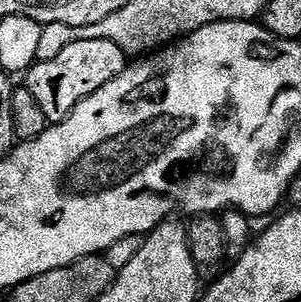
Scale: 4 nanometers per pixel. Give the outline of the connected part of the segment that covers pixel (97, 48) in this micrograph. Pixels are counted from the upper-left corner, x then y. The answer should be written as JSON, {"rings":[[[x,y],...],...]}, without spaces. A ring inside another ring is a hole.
{"rings":[[[78,40],[57,58],[41,60],[31,65],[25,76],[25,86],[37,98],[41,110],[45,110],[48,122],[58,122],[71,115],[73,109],[85,98],[89,98],[101,86],[113,82],[127,69],[129,57],[112,40]]]}

